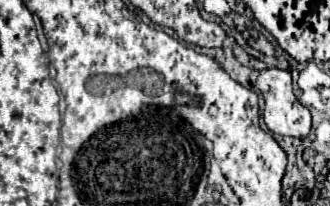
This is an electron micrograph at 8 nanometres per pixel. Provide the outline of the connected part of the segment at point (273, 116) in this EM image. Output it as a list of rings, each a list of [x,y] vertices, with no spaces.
[[[268,68],[260,72],[256,89],[264,96],[262,118],[274,134],[284,136],[308,136],[310,112],[302,106],[292,92],[292,78],[288,70]]]

